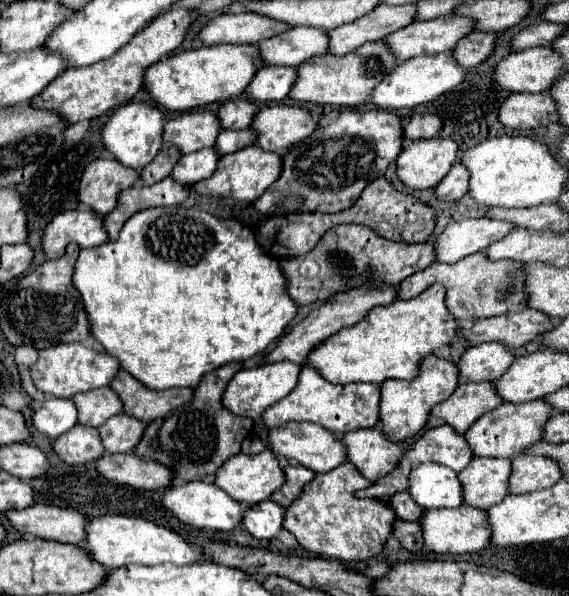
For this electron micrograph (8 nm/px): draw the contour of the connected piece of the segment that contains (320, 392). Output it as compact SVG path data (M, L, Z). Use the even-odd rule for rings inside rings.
M304 366L298 378L298 386L280 402L272 404L264 414L264 422L270 428L284 426L288 422L316 422L334 432L352 432L348 428L372 428L378 424L380 406L380 386L374 384L332 384L316 372L316 368Z

